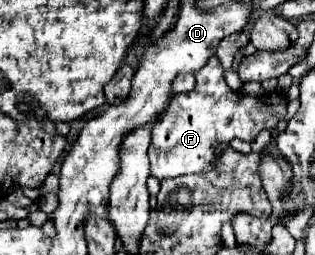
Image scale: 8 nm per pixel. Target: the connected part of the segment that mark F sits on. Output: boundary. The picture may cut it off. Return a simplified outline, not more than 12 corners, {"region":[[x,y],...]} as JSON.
{"region":[[212,55],[154,125],[150,175],[200,173],[218,143],[284,119],[280,89],[230,91]]}

